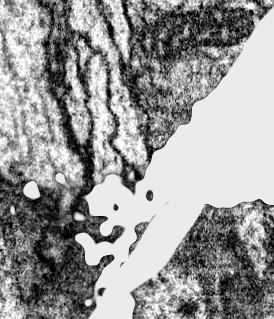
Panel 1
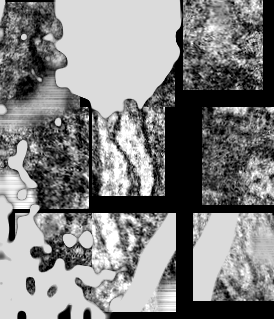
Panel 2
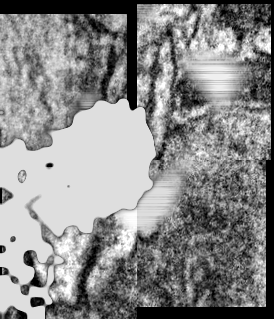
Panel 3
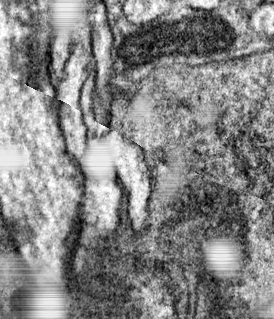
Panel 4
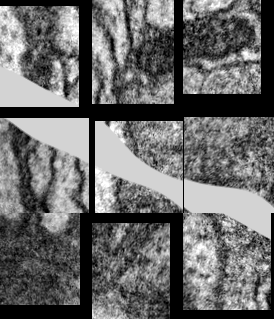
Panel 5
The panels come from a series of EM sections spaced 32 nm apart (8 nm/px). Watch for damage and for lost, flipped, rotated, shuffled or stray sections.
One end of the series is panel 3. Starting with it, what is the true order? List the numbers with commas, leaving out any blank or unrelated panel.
3, 4, 2, 1, 5

